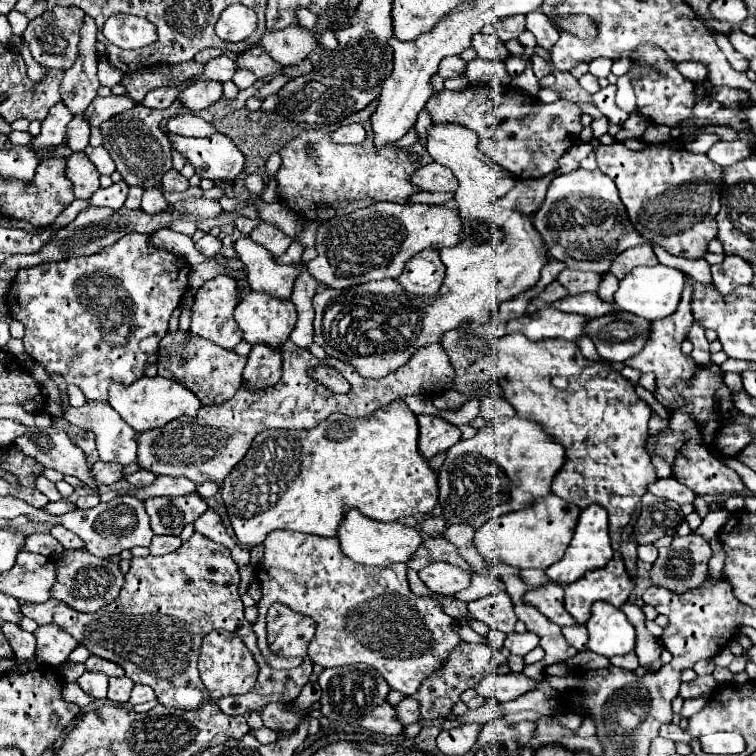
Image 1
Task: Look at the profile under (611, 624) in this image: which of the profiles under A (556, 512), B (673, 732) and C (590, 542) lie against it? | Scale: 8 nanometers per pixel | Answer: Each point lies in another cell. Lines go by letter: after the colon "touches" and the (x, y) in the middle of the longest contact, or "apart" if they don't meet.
A: apart
B: apart
C: apart

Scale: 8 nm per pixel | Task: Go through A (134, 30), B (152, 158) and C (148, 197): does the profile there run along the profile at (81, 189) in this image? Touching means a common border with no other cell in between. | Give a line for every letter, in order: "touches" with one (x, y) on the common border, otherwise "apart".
A: apart
B: apart
C: apart

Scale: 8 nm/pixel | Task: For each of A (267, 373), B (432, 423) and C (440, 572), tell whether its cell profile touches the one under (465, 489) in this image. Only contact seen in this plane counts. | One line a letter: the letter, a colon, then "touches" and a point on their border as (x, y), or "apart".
A: apart
B: touches (452, 445)
C: apart

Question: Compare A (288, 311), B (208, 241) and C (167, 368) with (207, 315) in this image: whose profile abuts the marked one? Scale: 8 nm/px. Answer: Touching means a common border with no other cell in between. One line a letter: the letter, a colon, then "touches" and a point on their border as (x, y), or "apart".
A: touches (236, 321)
B: apart
C: touches (210, 340)

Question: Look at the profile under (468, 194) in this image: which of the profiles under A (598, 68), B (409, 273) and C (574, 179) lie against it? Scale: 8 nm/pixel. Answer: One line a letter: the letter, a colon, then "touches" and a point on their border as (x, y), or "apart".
A: apart
B: touches (425, 295)
C: touches (540, 235)

